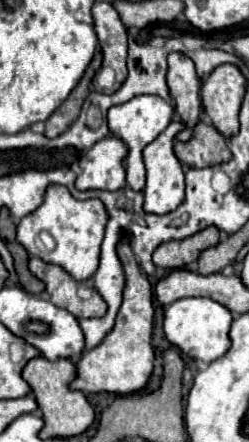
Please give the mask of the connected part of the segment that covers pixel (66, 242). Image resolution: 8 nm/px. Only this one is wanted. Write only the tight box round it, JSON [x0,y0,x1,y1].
[17,185,107,281]

